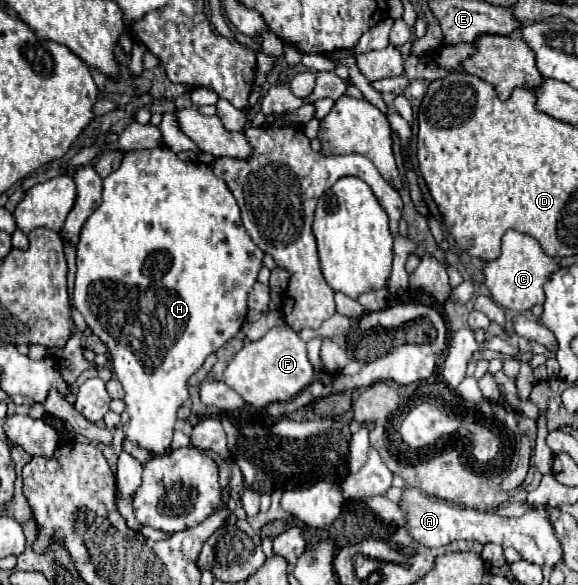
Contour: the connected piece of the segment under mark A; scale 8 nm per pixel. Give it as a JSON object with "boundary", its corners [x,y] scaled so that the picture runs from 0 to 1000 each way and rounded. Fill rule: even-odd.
{"boundary":[[[702,832],[699,836],[689,867],[702,880],[699,901],[702,901],[706,915],[734,935],[768,935],[768,932],[775,932],[789,921],[806,921],[806,925],[827,925],[834,932],[858,928],[858,932],[869,932],[869,935],[886,935],[910,959],[938,966],[938,969],[941,966],[958,966],[972,956],[969,925],[962,921],[958,901],[952,897],[948,880],[938,867],[920,870],[896,887],[882,887],[882,884],[865,884],[865,880],[848,877],[848,874],[827,874],[827,870],[792,867],[792,863],[782,863],[782,860],[747,856],[720,832]]]}

